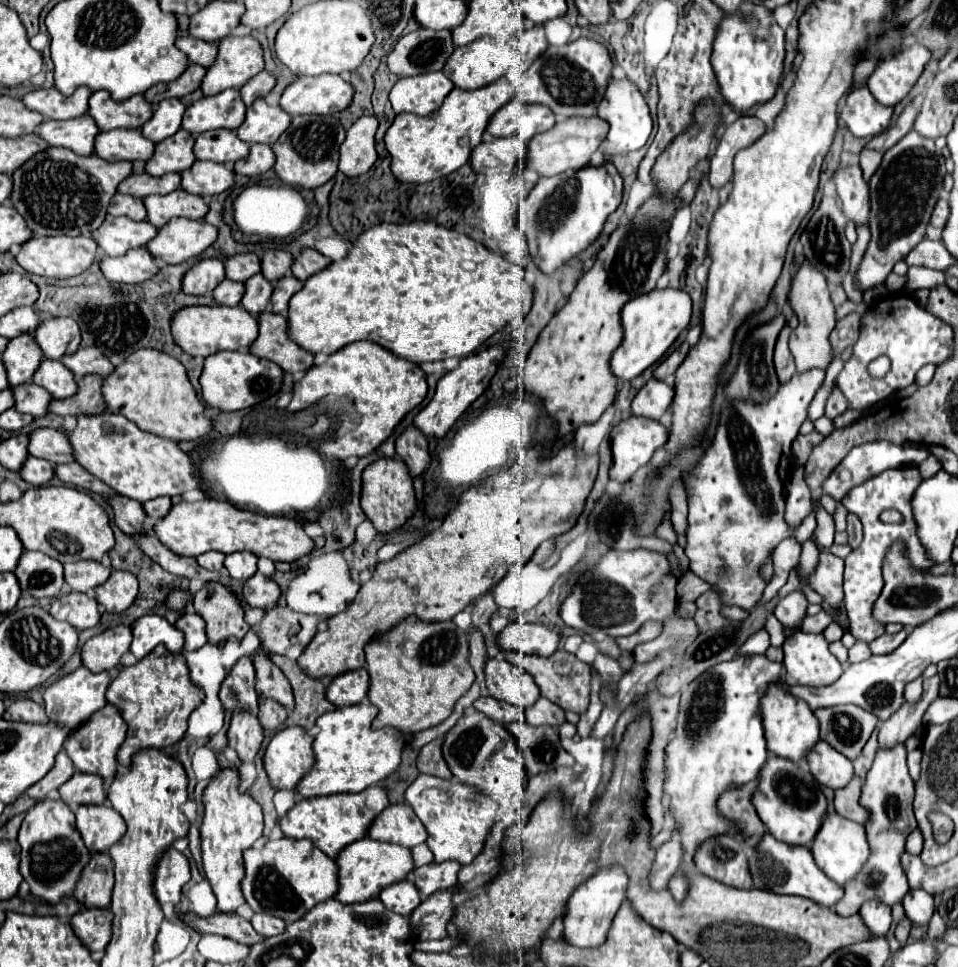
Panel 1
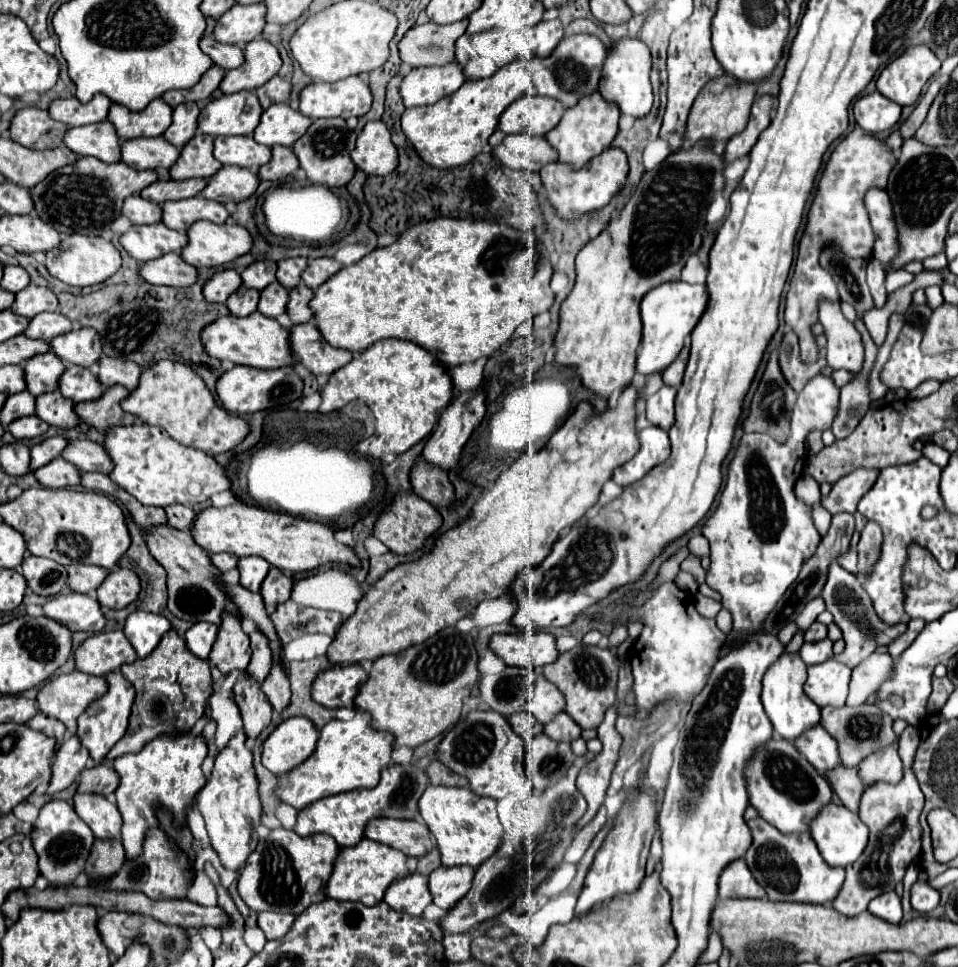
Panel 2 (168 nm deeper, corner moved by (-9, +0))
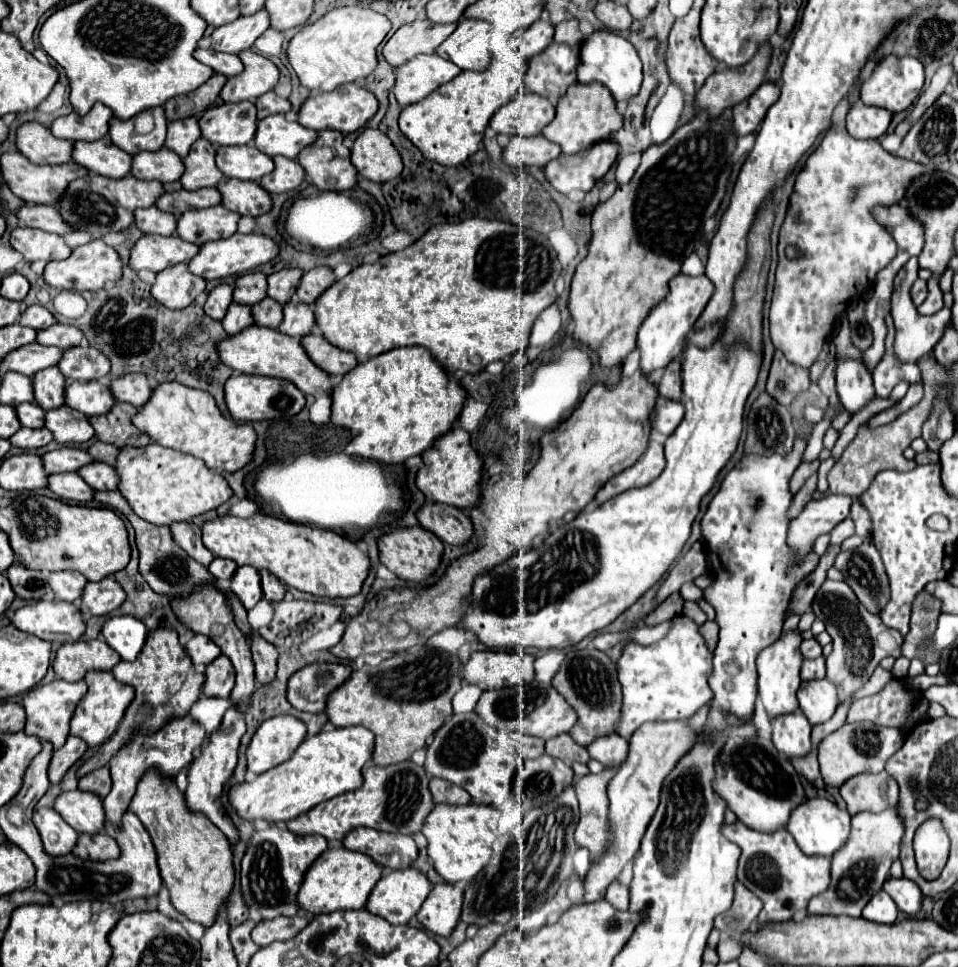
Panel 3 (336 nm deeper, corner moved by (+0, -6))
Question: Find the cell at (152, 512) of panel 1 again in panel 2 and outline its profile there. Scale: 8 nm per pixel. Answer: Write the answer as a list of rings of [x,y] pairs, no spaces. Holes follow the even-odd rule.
[[[174,504],[172,508],[164,508],[166,514],[168,514],[168,524],[176,530],[192,530],[194,526],[194,520],[196,520],[196,514],[192,508],[186,508],[186,506],[180,506],[180,504]]]

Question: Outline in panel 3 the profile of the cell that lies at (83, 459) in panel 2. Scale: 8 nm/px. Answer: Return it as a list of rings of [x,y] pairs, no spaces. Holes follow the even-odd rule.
[[[95,460],[91,466],[83,466],[83,470],[77,472],[93,490],[117,490],[119,476],[115,468],[105,462]]]

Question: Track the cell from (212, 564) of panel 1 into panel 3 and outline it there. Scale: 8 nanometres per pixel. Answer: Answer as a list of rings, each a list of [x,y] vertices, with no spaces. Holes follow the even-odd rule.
[[[213,558],[213,562],[207,566],[207,570],[211,570],[211,574],[219,580],[219,582],[229,582],[229,578],[233,576],[233,572],[237,570],[237,564],[233,560],[225,560],[225,558]]]

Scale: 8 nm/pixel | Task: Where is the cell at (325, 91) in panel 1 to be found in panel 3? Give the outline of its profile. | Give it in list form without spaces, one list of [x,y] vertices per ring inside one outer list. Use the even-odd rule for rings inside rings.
[[[343,84],[335,92],[321,92],[321,94],[309,96],[299,108],[297,122],[311,130],[329,128],[329,130],[337,130],[337,132],[355,132],[361,126],[365,126],[365,122],[375,112],[377,112],[377,98],[369,90],[365,90],[357,84]]]

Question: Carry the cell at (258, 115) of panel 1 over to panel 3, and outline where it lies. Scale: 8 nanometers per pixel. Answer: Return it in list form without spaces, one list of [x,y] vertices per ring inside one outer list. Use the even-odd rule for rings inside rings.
[[[273,114],[257,124],[255,146],[267,156],[285,156],[295,160],[297,154],[315,140],[315,130],[289,122],[283,114]]]

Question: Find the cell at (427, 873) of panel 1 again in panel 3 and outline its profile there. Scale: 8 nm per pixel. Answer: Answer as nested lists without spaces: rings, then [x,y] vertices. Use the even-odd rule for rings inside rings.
[[[441,882],[431,888],[417,918],[429,932],[449,936],[455,924],[459,922],[461,904],[463,904],[463,890],[457,888],[455,884]]]

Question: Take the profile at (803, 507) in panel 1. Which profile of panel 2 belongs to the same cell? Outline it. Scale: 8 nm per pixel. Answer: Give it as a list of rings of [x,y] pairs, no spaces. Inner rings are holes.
[[[816,504],[816,506],[812,506],[812,518],[814,518],[814,526],[820,532],[820,536],[826,536],[828,528],[830,528],[830,514],[820,504]]]

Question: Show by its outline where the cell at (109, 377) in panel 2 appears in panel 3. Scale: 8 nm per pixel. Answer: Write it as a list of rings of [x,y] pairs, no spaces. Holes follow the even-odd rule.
[[[123,374],[115,380],[111,380],[109,390],[115,400],[129,402],[137,408],[143,406],[151,396],[151,386],[149,386],[149,380],[145,374]]]

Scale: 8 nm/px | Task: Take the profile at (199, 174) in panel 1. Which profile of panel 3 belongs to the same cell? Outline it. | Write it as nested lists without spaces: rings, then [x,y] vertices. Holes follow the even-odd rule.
[[[229,178],[217,184],[217,190],[221,194],[221,204],[231,212],[247,214],[247,216],[261,216],[269,212],[271,208],[269,194],[257,182]]]

